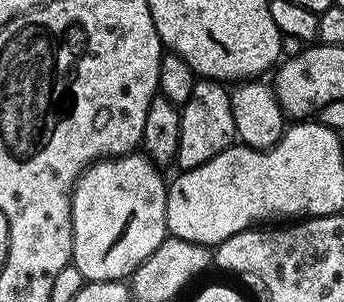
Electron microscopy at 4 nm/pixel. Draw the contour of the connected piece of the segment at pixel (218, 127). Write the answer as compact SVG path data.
M196 78L189 101L181 104L179 124L181 125L181 142L177 144L175 158L179 171L197 169L205 165L205 161L217 157L217 153L232 146L237 136L233 125L233 105L228 84L218 79Z

